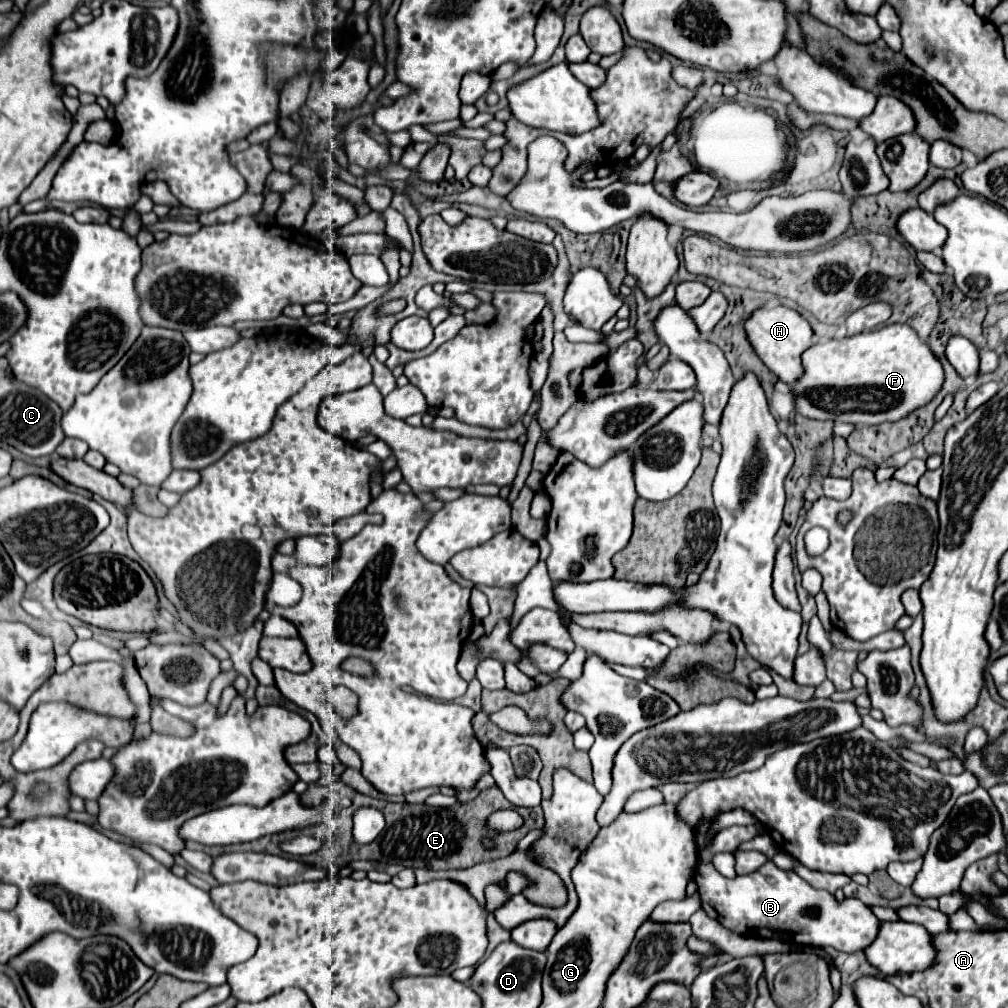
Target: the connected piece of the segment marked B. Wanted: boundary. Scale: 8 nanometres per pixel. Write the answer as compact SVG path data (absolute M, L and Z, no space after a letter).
M771 860L753 874L723 878L713 864L699 864L697 886L701 908L741 936L775 938L797 946L831 946L841 952L859 952L869 946L877 934L881 920L857 898L845 898L841 904L825 892L811 888L793 870L781 870Z

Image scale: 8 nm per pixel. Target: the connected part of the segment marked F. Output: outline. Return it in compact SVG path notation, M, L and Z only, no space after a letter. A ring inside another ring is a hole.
M887 324L879 330L861 332L843 340L817 342L803 354L805 374L793 386L795 392L795 412L815 418L815 420L833 420L841 418L843 422L851 422L855 426L873 426L881 422L895 422L911 414L911 410L931 402L945 382L943 366L931 352L931 348L911 330L911 326L903 324Z

